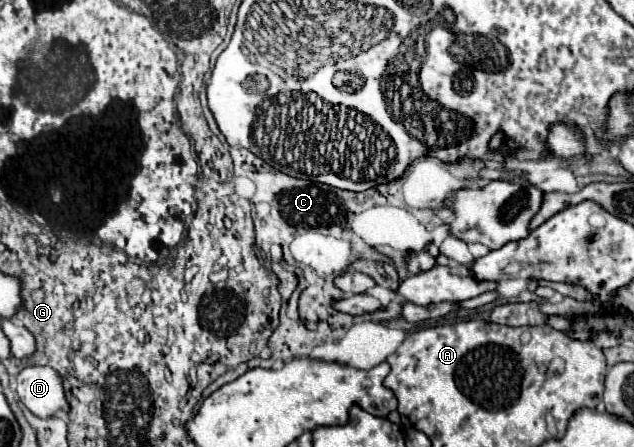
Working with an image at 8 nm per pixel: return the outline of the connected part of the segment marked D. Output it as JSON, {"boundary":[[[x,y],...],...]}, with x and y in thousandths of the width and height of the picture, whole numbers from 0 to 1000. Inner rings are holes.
{"boundary":[[[43,819],[27,837],[30,895],[62,935],[106,922],[109,904],[96,868],[96,841],[77,819]]]}

